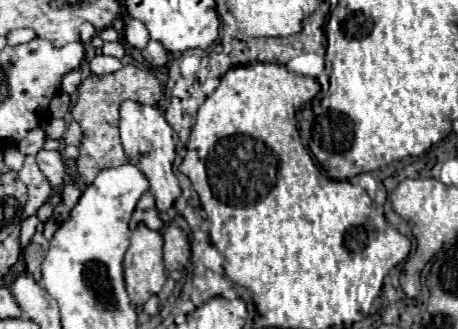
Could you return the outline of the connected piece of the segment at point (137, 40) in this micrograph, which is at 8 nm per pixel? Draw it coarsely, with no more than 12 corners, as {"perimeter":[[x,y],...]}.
{"perimeter":[[128,18],[124,38],[130,46],[142,50],[148,36],[140,20]]}

